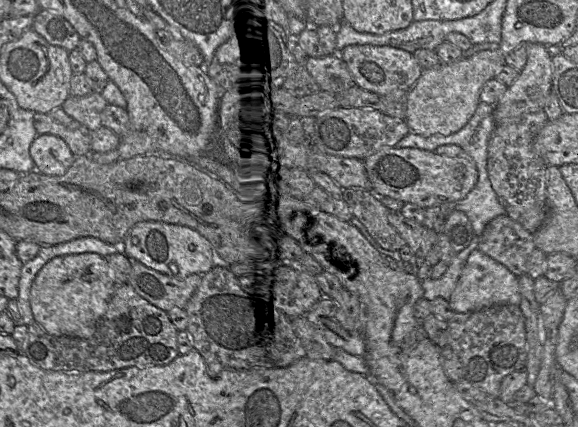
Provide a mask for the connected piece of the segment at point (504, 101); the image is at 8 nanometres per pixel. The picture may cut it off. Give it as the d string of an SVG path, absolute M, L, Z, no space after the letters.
M527 43L527 62L515 82L494 104L493 117L495 125L505 119L518 117L522 114L543 110L548 96L552 92L553 63L552 56L545 45Z

